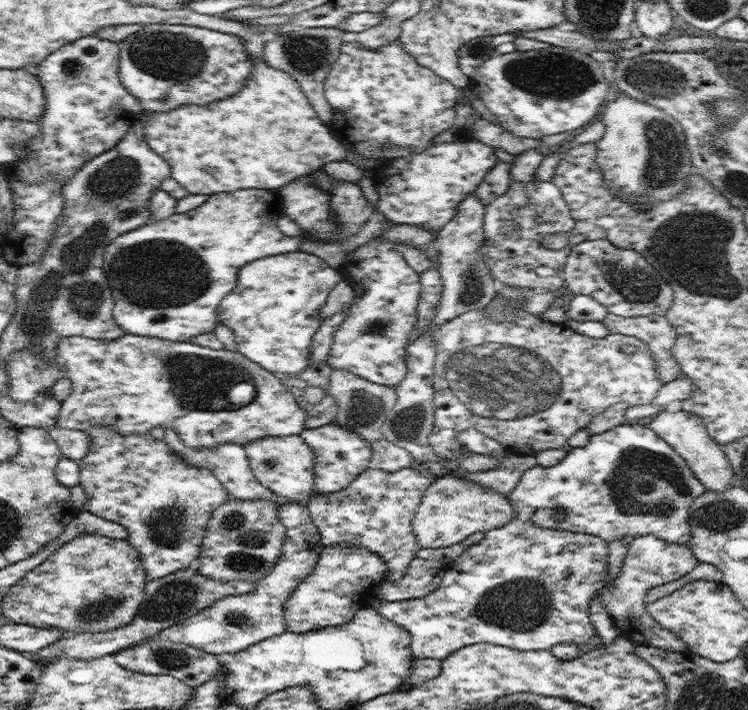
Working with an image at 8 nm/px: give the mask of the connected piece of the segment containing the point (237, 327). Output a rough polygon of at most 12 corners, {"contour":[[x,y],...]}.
{"contour":[[298,250],[250,261],[218,305],[238,352],[308,366],[342,280]]}

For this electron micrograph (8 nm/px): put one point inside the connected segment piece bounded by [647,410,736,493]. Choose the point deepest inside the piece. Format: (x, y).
(685, 432)

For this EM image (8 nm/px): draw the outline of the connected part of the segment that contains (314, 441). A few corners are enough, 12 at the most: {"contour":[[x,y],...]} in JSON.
{"contour":[[335,422],[299,435],[314,453],[316,493],[349,487],[372,452]]}

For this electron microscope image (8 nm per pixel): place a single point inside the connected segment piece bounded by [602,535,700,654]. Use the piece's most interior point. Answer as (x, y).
(650, 562)

